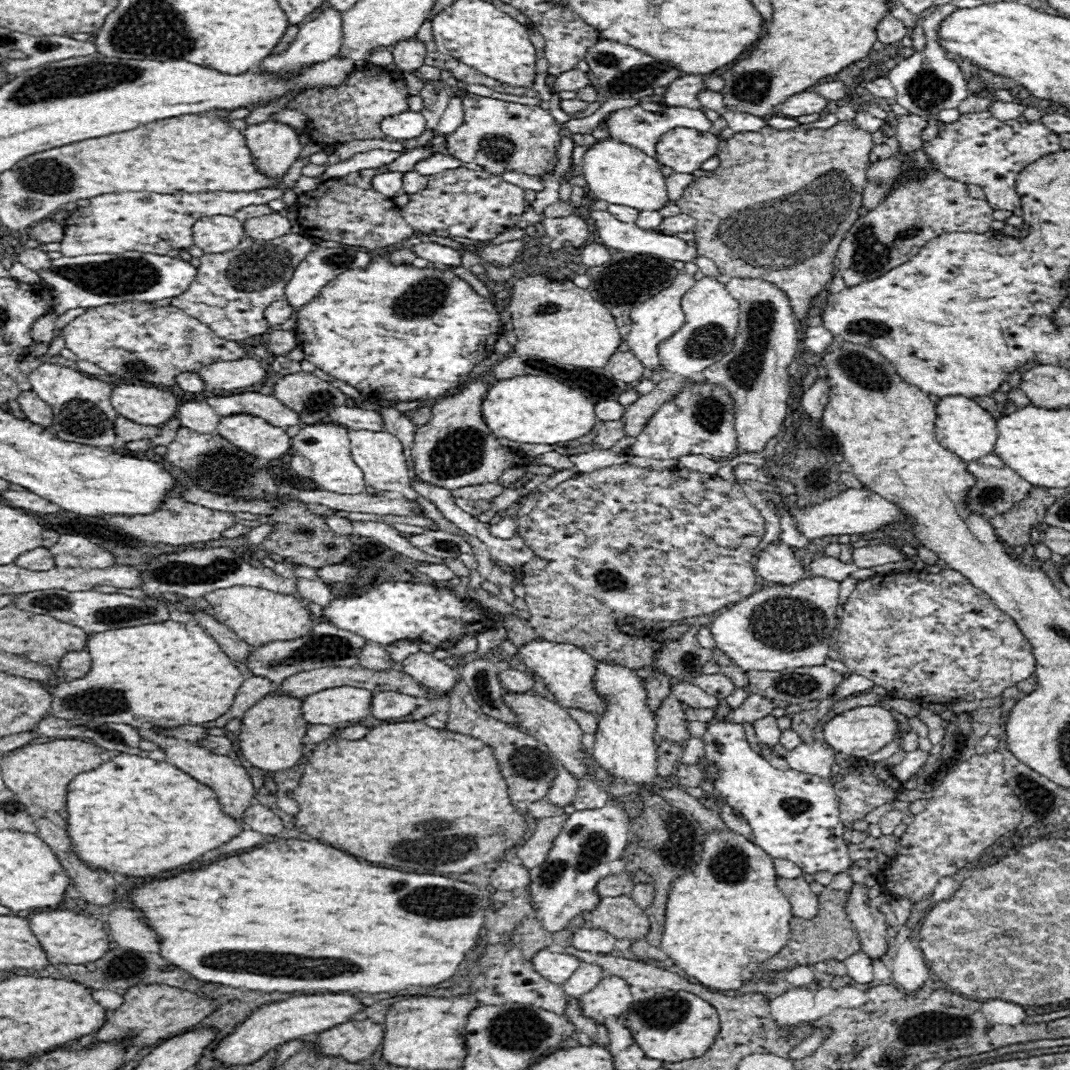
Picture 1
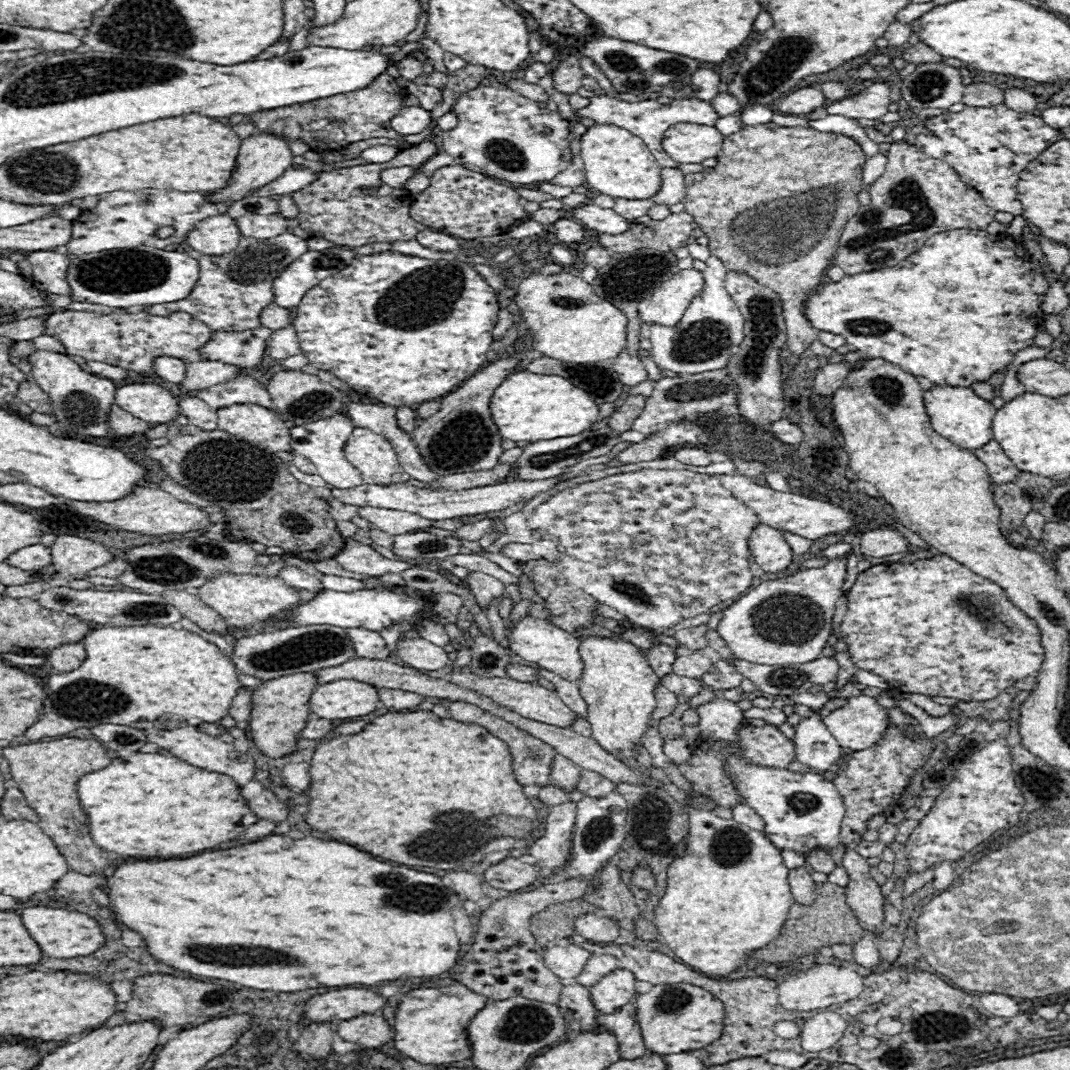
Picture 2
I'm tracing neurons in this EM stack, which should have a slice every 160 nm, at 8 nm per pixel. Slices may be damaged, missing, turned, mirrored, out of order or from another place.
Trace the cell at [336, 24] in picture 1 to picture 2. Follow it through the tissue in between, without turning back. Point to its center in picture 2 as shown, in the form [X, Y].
[329, 3]

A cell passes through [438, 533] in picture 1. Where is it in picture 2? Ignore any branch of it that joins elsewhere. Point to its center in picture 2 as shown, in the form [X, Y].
[419, 546]

